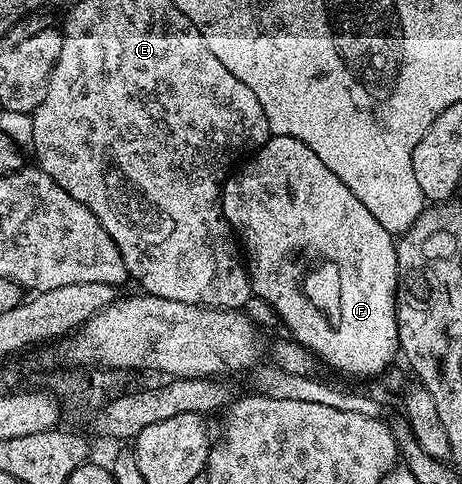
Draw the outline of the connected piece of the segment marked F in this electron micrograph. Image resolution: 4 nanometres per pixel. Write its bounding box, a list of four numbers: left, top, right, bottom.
[220,136,400,377]

